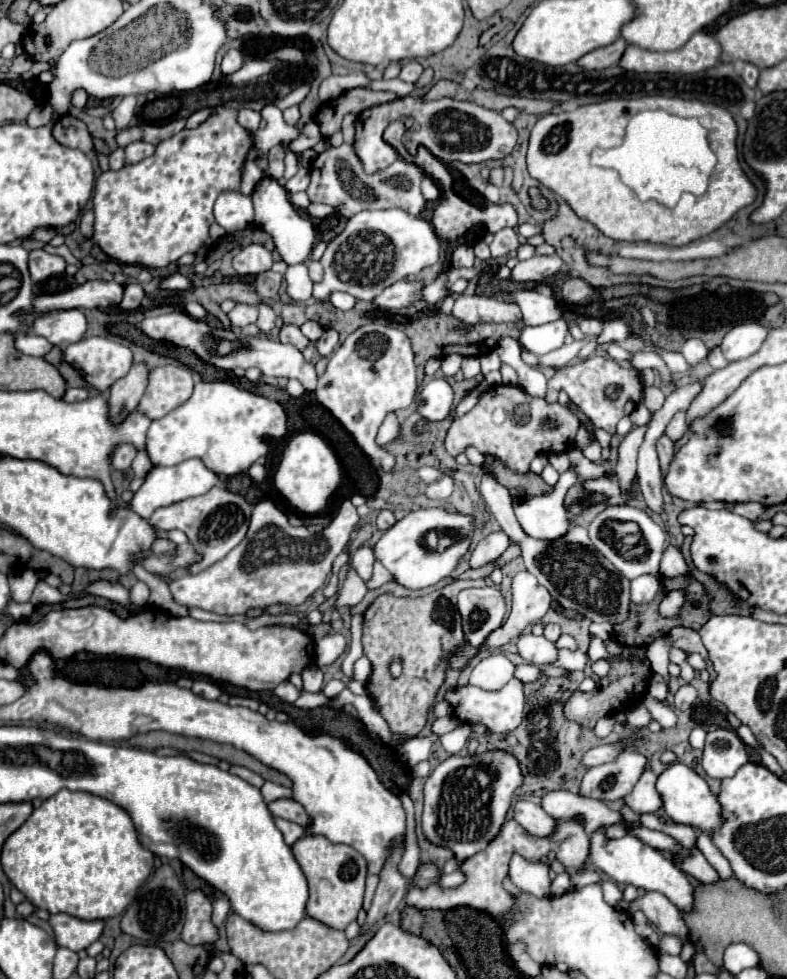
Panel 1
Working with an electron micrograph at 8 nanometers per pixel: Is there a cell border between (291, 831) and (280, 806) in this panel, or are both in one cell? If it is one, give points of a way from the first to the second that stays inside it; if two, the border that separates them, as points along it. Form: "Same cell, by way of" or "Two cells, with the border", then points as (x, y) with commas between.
Two cells, with the border (274, 818), (280, 817), (281, 819), (287, 819), (287, 821), (298, 823), (301, 827), (304, 828)

